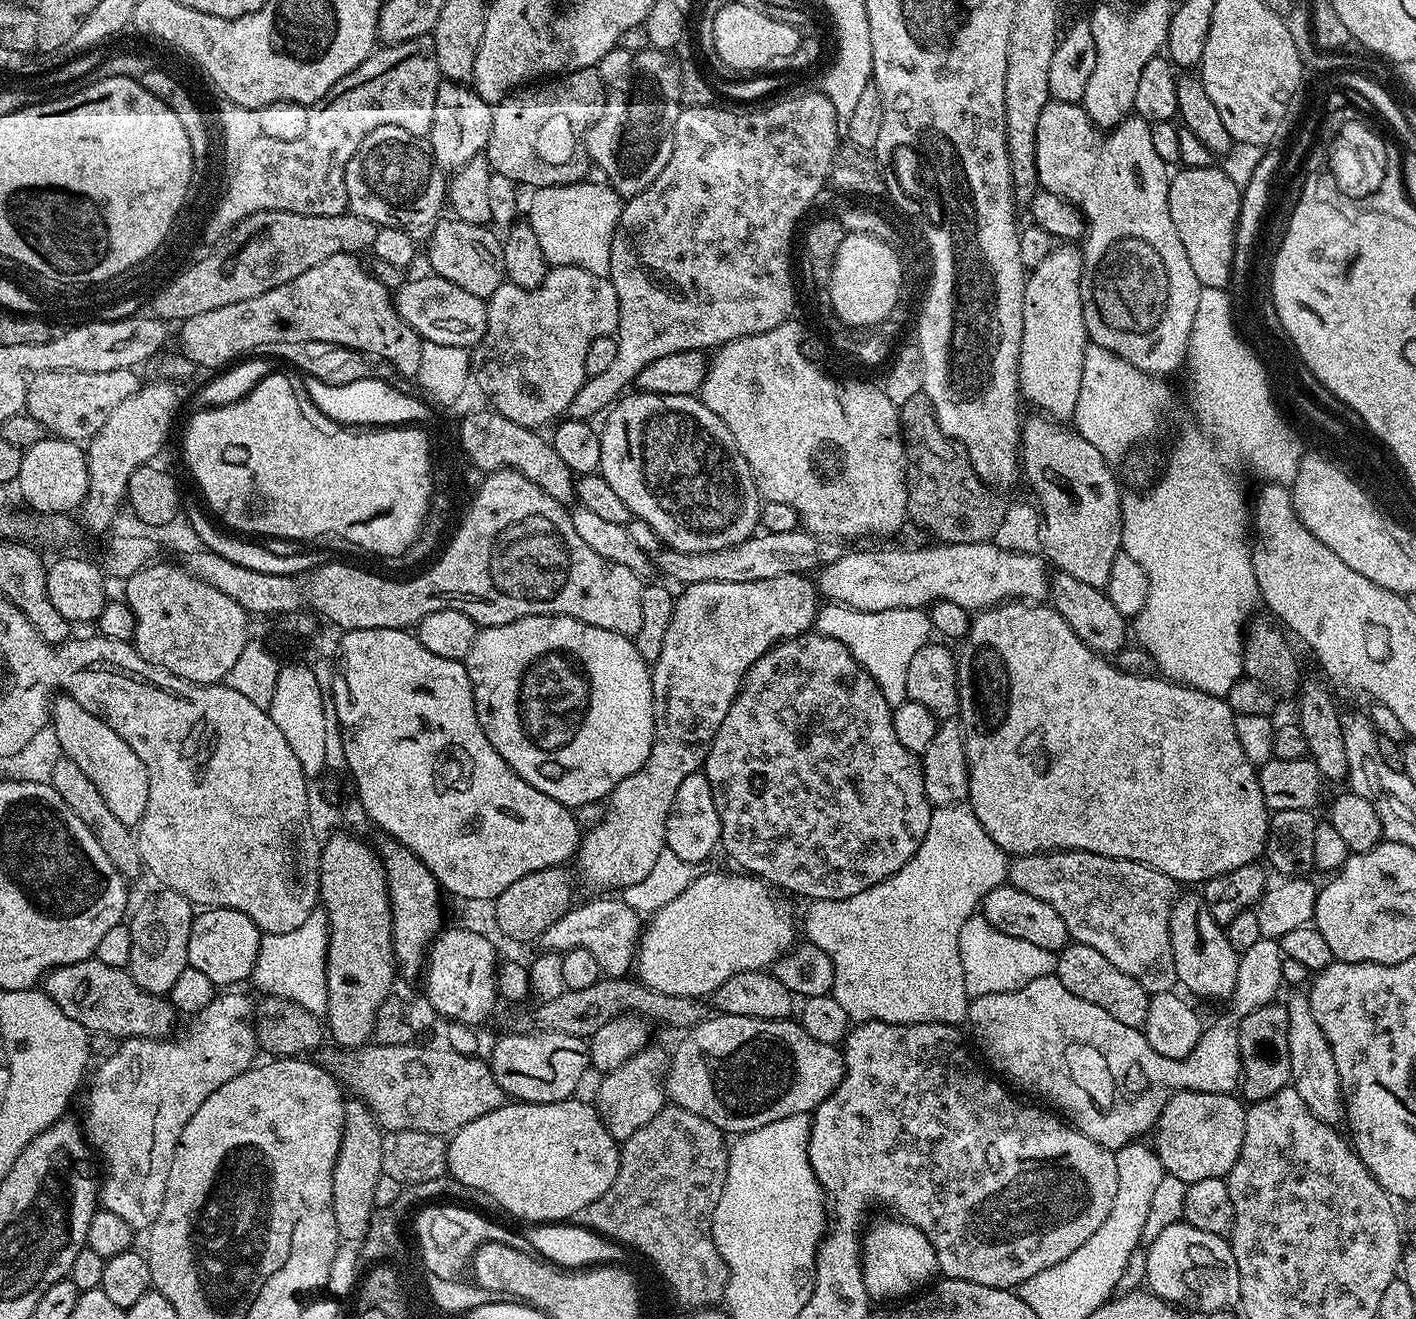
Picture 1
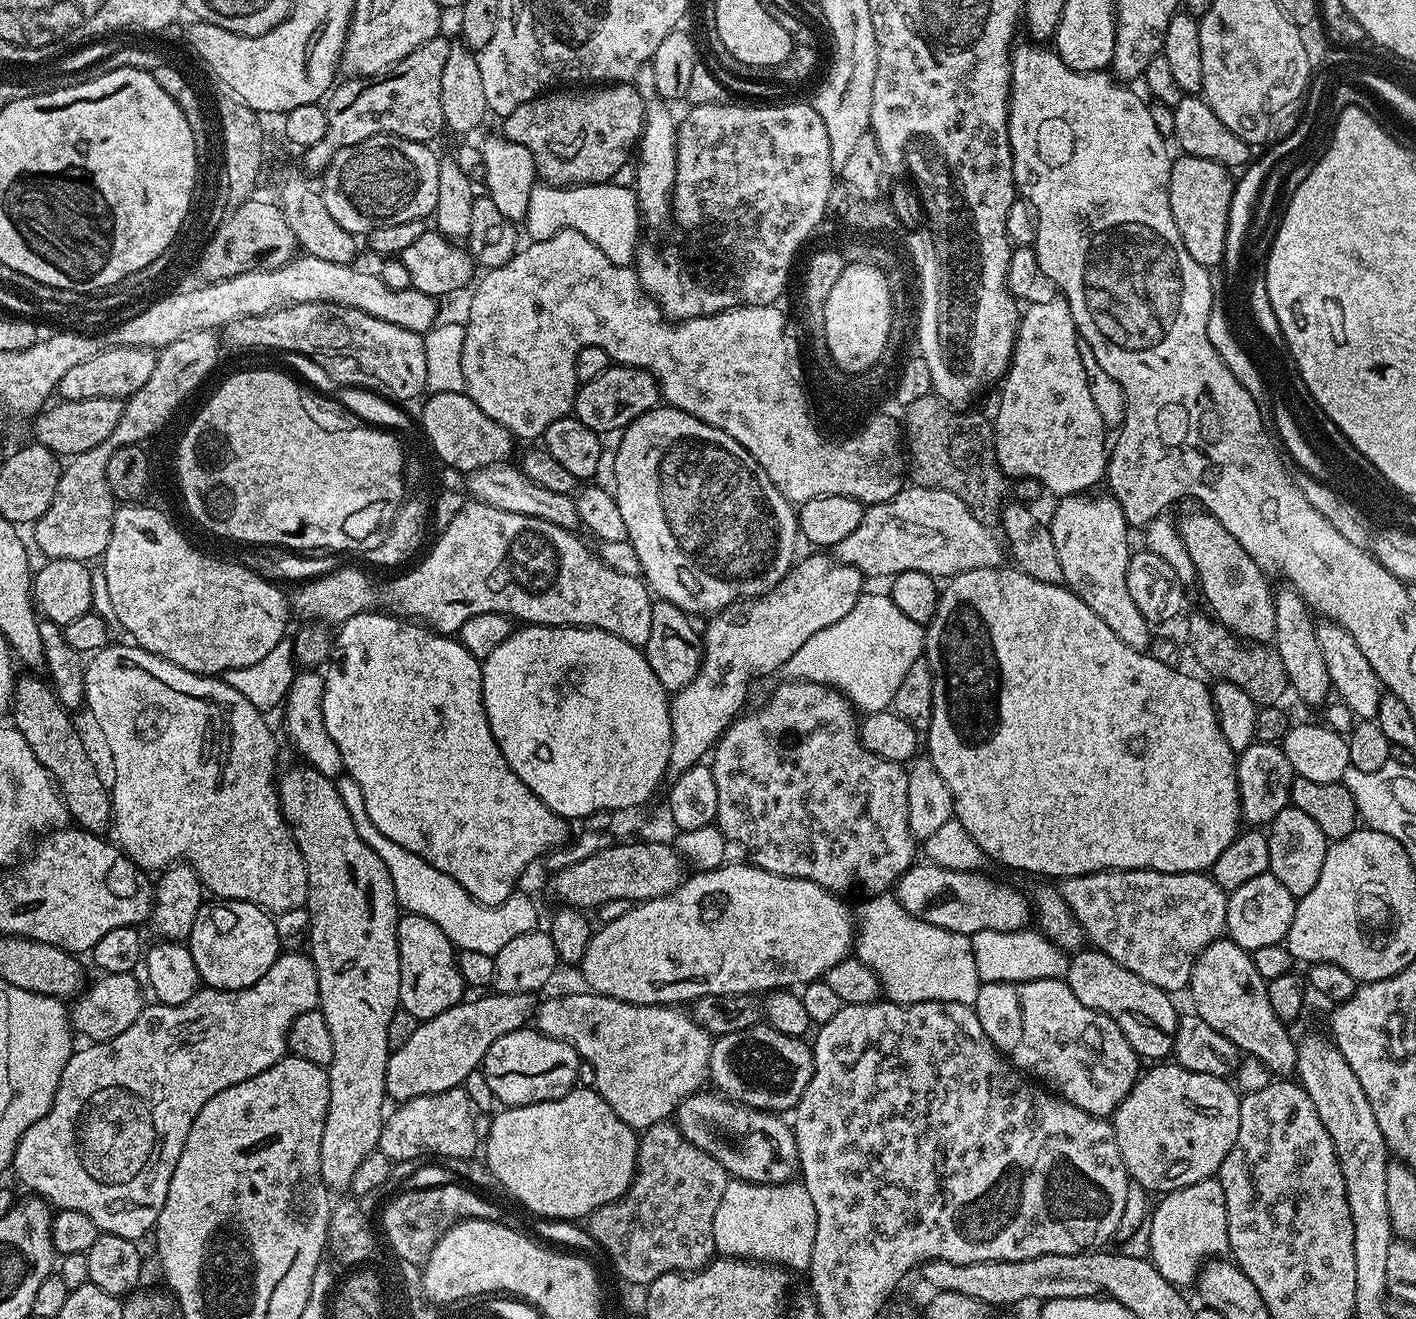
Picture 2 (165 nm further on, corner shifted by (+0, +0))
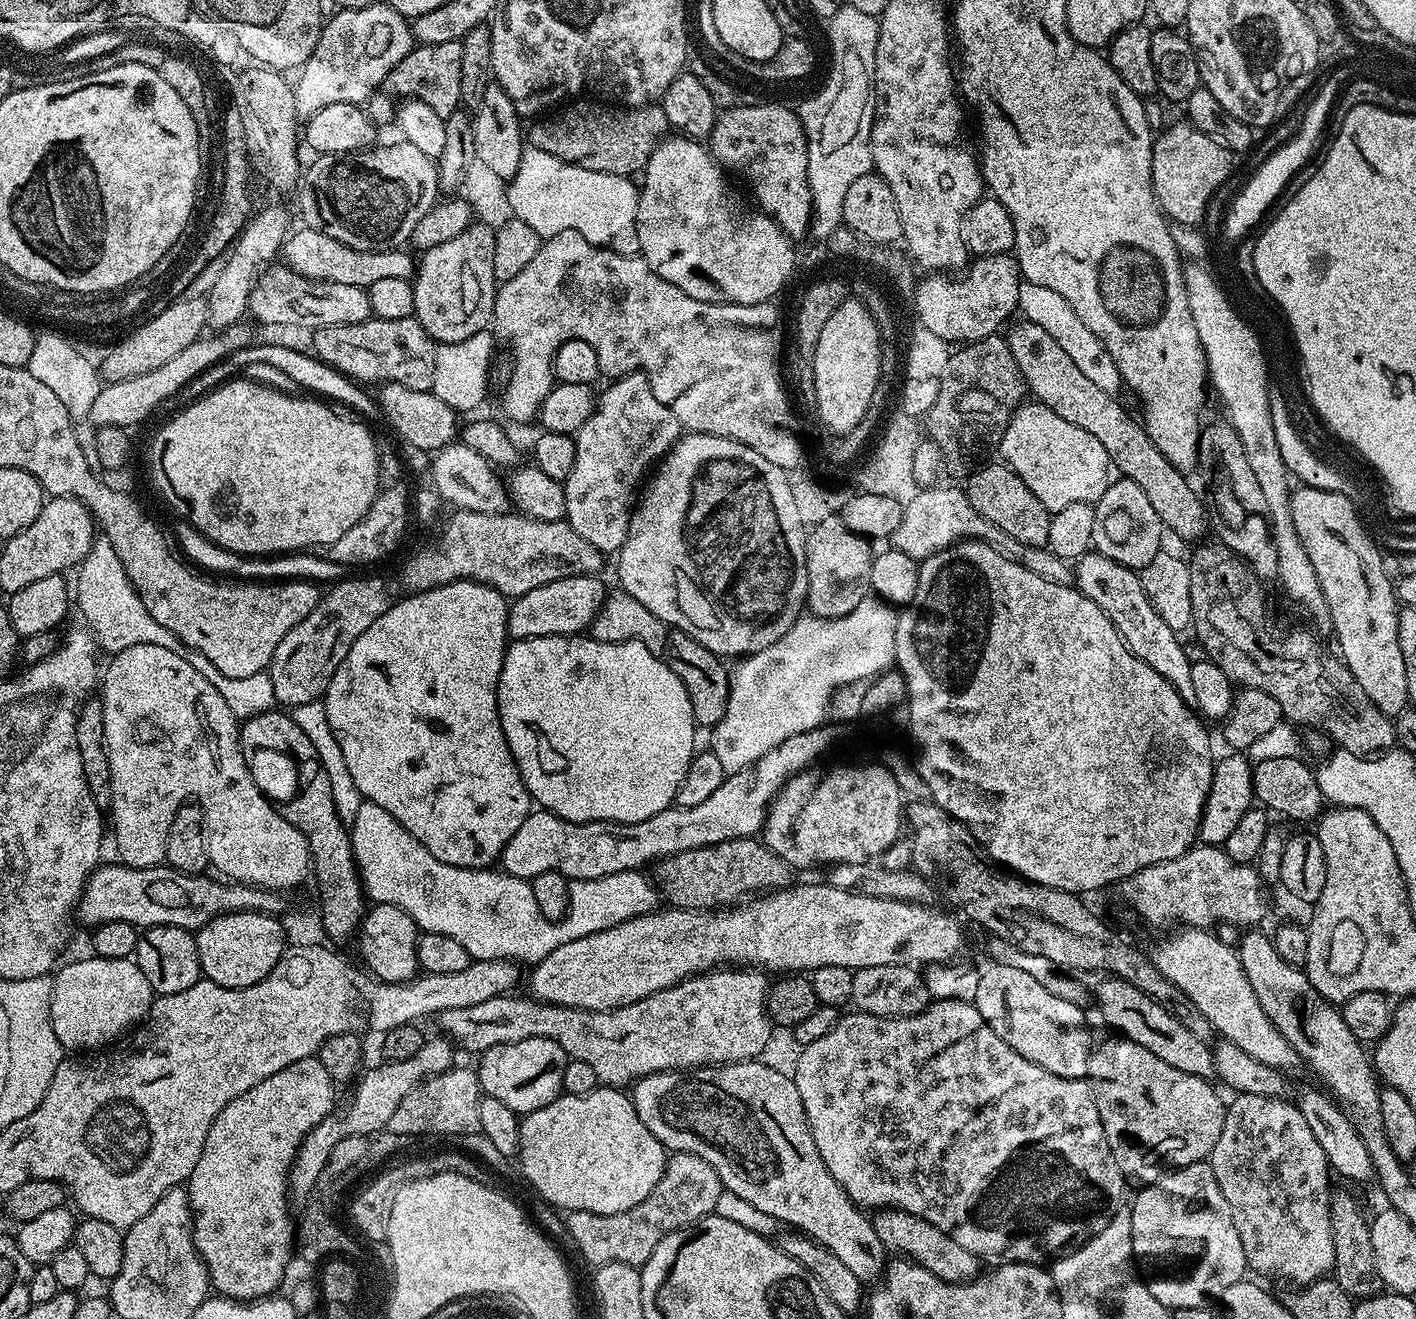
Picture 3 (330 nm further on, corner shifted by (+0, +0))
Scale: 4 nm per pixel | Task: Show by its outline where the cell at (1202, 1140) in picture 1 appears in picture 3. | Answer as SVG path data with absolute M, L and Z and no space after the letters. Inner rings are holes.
M1123 1038L1112 1039L1116 1040L1108 1040L1105 1044L1100 1044L1097 1048L1095 1045L1091 1049L1088 1057L1087 1079L1094 1090L1094 1098L1098 1102L1098 1114L1102 1118L1102 1130L1106 1130L1106 1142L1110 1142L1110 1154L1114 1154L1114 1162L1118 1162L1118 1170L1129 1181L1140 1180L1139 1183L1141 1185L1146 1185L1153 1184L1159 1176L1163 1176L1165 1172L1173 1168L1190 1166L1199 1160L1207 1161L1212 1155L1218 1138L1222 1134L1224 1113L1226 1111L1225 1101L1220 1101L1219 1094L1208 1085L1211 1083L1203 1076L1186 1074L1186 1070L1178 1070L1174 1066L1170 1066L1170 1062L1162 1062L1162 1058L1158 1058L1158 1054L1150 1054L1150 1050L1146 1050L1146 1046L1138 1046L1138 1042L1130 1042Z

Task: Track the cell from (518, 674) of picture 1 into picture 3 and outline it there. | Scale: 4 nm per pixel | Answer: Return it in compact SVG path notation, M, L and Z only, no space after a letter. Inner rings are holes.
M588 634L512 640L504 653L502 674L498 678L496 693L498 714L502 730L506 734L506 742L510 746L510 754L514 754L514 762L518 766L524 785L528 787L528 793L543 811L553 812L554 815L575 824L585 824L595 820L613 820L619 824L629 824L654 818L654 814L676 804L676 795L682 786L682 778L686 778L686 770L698 751L696 745L698 725L694 718L694 710L690 706L690 694L686 694L686 686L682 686L678 674L674 674L674 670L670 670L668 663L657 653L642 646L642 642L637 640L617 644L598 642Z

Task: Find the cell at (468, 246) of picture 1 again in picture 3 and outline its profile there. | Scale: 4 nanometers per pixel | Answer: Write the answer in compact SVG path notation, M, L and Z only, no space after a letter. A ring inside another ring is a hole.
M319 227L300 228L285 239L282 249L282 260L287 267L294 269L311 280L326 282L342 282L345 286L358 286L367 290L374 282L385 278L409 279L414 272L414 260L407 256L407 251L395 248L385 252L374 250L354 250L354 246L346 246L346 242L338 242L338 238L330 238Z

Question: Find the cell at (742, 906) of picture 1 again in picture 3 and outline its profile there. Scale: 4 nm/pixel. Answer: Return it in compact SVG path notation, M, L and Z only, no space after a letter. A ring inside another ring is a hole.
M826 882L820 884L793 883L787 888L777 888L776 891L757 895L749 898L731 908L719 910L705 910L703 912L692 912L688 908L665 907L663 910L647 912L644 916L635 916L610 930L602 930L598 934L590 934L586 938L578 938L574 942L566 942L566 946L558 946L546 958L539 960L531 969L532 977L528 980L527 991L531 999L540 1000L543 1004L561 1004L571 1008L585 1008L586 1010L602 1010L608 1012L611 1008L630 1006L658 990L666 990L678 982L690 979L691 976L699 976L702 972L711 972L721 966L747 966L765 973L780 972L776 974L810 974L815 968L822 966L846 966L853 970L865 968L866 966L890 966L891 964L911 964L913 966L927 966L930 964L946 964L957 959L960 947L964 944L964 932L960 924L951 916L951 911L943 912L940 908L932 908L928 904L912 904L908 900L891 900L890 898L874 898L854 894L846 890L838 890Z

